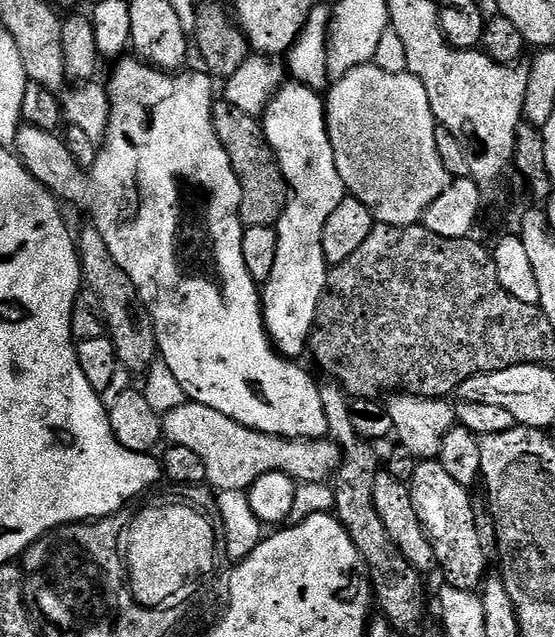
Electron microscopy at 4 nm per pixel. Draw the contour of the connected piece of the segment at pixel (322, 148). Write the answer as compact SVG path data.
M299 83L285 84L268 102L262 124L264 137L290 190L288 206L275 226L278 259L274 259L270 279L262 285L264 328L281 357L300 359L309 348L318 303L328 282L330 266L322 251L322 231L346 190L334 163L326 101L317 90Z

